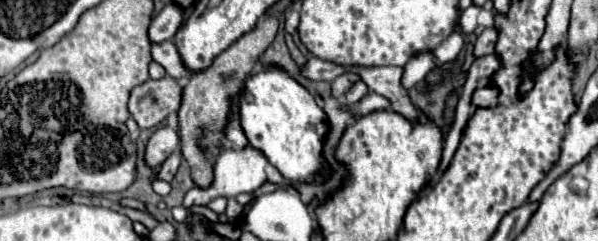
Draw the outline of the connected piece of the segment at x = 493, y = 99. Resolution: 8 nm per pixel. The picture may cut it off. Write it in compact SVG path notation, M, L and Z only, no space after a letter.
M485 83L483 87L477 87L477 89L473 91L471 105L473 105L475 109L487 109L487 107L493 107L493 105L499 103L499 95L501 95L501 91L499 91L495 85Z

